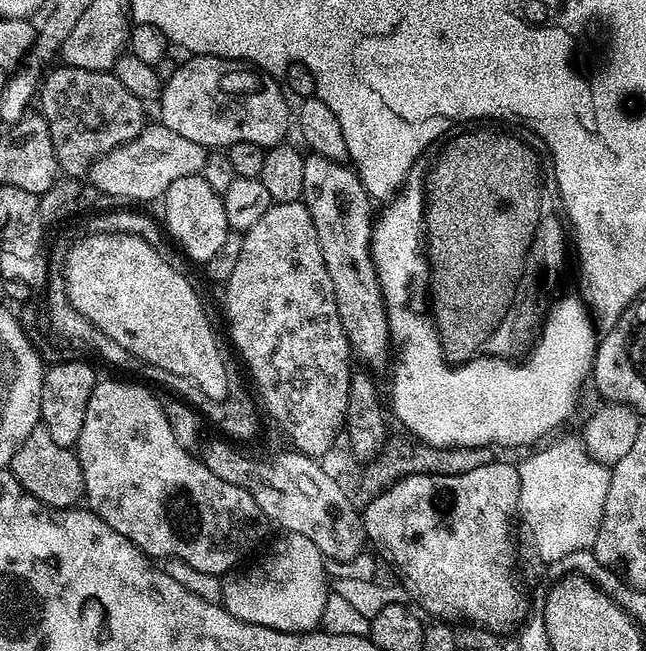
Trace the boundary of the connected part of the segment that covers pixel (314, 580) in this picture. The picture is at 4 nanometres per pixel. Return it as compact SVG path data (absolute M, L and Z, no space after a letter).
M284 532L261 564L245 572L233 570L220 580L219 603L242 622L273 628L279 632L310 632L319 625L329 585L324 585L325 556L314 542L301 534Z

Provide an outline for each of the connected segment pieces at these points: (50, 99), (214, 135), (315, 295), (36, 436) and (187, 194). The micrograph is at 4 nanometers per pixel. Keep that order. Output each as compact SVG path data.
M59 66L52 73L43 77L38 89L39 115L48 124L50 138L54 142L54 154L59 171L65 177L84 178L89 175L92 163L102 158L106 153L121 148L126 142L136 140L141 130L146 127L144 120L145 105L122 82L118 82L115 71L95 72L81 68Z
M192 56L188 58L185 64L181 63L173 72L173 76L162 84L162 91L158 97L158 105L160 104L159 123L164 124L174 134L182 134L182 138L190 138L190 142L198 142L206 150L227 150L231 144L238 142L254 142L258 147L265 150L274 147L275 144L281 143L285 139L284 136L288 132L288 100L285 89L280 88L268 76L259 76L256 72L251 72L251 67L245 66L243 63L235 60L223 60L220 56Z
M300 200L285 204L273 203L272 207L266 210L266 214L262 214L262 218L258 218L258 222L254 222L254 226L250 226L250 230L243 233L243 238L238 262L234 262L234 274L230 274L230 278L222 288L224 291L224 316L228 319L228 336L232 339L237 354L244 359L244 364L248 367L253 382L256 383L255 395L262 408L262 403L264 403L269 418L292 439L290 444L293 449L304 455L319 458L326 454L326 450L330 450L336 436L345 427L344 416L347 414L347 398L350 394L354 364L350 359L348 339L342 330L342 322L338 318L338 302L334 298L334 282L330 282L330 274L326 270L326 262L322 258L322 246L318 242L318 230L314 230L314 218L310 218L310 210Z
M43 426L30 430L30 434L14 450L10 471L13 478L30 495L38 498L38 502L42 502L48 508L70 508L79 505L84 496L82 466L78 462L75 451L58 446L58 442L50 438L50 434Z
M203 175L178 178L178 182L170 182L162 197L164 224L173 242L190 259L197 260L200 266L207 264L210 258L214 258L214 254L218 254L218 250L222 250L230 234L221 193L215 192L211 182L204 179Z

